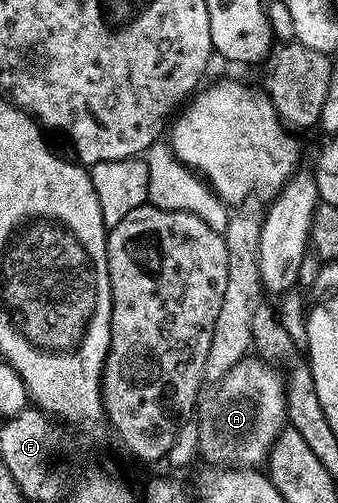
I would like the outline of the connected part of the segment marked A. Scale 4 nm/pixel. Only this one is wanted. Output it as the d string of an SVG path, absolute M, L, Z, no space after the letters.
M249 355L244 358L244 360L238 362L236 366L228 372L227 375L224 376L221 381L215 382L211 386L212 389L208 393L208 398L203 401L199 406L200 409L200 417L198 416L198 424L200 426L200 451L199 456L201 458L205 457L207 464L212 467L231 467L233 469L254 469L260 466L263 466L268 459L268 453L272 449L273 443L276 441L276 436L284 430L286 427L286 422L288 420L288 404L286 403L286 395L284 394L284 377L281 376L279 372L269 362L261 359L256 355Z

